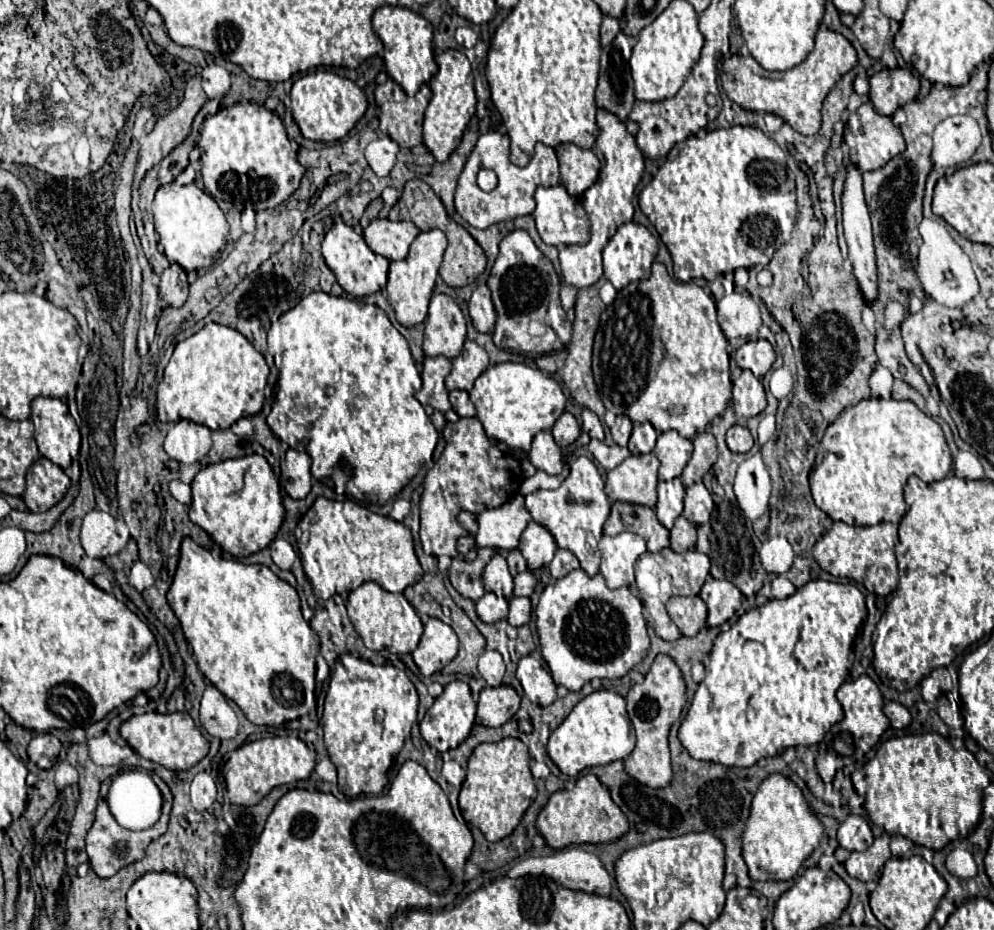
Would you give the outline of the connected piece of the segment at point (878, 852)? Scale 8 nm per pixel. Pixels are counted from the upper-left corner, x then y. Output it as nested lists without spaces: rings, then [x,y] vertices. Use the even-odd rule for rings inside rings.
[[[881,835],[869,849],[861,853],[851,853],[851,857],[843,865],[847,873],[859,881],[877,881],[889,857],[891,857],[889,835]]]

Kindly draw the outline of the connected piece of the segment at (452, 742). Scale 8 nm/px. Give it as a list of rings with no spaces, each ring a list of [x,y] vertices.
[[[451,681],[443,693],[435,699],[433,707],[425,713],[423,721],[421,721],[421,735],[423,739],[435,747],[439,753],[443,751],[449,751],[449,749],[455,749],[461,741],[467,739],[471,727],[473,727],[473,721],[475,721],[475,701],[471,697],[471,689],[467,683],[463,681]]]

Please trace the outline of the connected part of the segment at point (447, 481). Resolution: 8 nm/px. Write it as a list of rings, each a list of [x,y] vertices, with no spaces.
[[[465,417],[457,423],[447,423],[445,431],[445,451],[435,463],[435,467],[425,475],[423,495],[419,502],[420,541],[428,555],[436,557],[449,555],[457,557],[455,543],[461,537],[461,525],[457,523],[459,511],[479,513],[489,507],[497,507],[509,501],[523,483],[523,471],[519,459],[499,451],[485,435],[477,417]]]

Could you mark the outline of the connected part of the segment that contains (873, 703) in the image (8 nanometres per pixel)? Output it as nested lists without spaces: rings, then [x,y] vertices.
[[[863,673],[853,681],[845,681],[837,691],[837,699],[843,705],[845,717],[827,731],[825,739],[819,743],[817,755],[817,769],[825,783],[833,781],[837,769],[843,767],[843,757],[855,757],[855,761],[861,761],[879,743],[883,731],[889,727],[889,719],[883,713],[883,695],[869,675]]]

